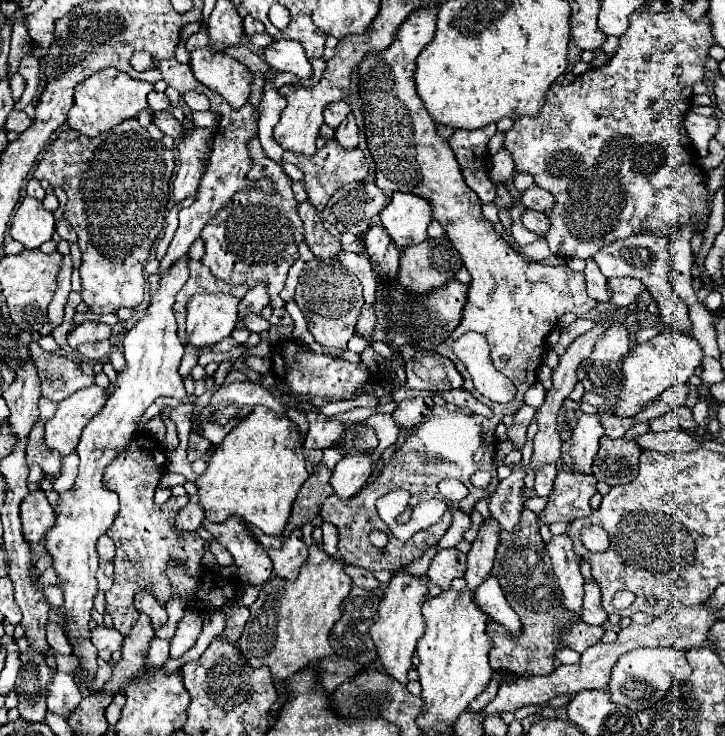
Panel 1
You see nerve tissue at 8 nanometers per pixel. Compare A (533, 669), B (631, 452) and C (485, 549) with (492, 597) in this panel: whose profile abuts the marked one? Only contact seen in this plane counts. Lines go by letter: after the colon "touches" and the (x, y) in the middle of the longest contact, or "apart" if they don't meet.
A: touches (510, 607)
B: apart
C: touches (479, 585)

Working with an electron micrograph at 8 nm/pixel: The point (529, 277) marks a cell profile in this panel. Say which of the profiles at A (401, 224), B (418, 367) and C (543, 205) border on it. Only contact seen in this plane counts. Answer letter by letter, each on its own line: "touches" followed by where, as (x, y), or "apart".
A: touches (416, 195)
B: touches (457, 369)
C: apart

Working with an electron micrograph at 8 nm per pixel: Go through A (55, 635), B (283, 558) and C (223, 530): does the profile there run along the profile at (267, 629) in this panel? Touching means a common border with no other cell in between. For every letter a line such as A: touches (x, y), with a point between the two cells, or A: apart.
A: apart
B: touches (298, 572)
C: touches (266, 580)

